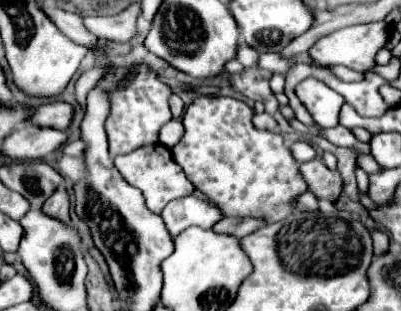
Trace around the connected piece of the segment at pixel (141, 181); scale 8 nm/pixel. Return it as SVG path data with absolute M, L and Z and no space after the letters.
M163 144L143 146L143 148L137 148L137 150L125 154L125 156L117 156L115 168L121 172L121 176L125 178L127 184L141 190L141 194L145 196L147 208L155 214L161 214L161 210L165 208L167 202L195 192L195 186L187 180L183 168L173 160L173 156L169 154L169 148L165 148Z

